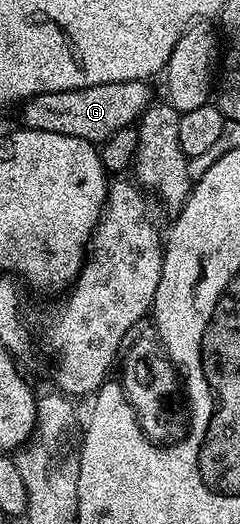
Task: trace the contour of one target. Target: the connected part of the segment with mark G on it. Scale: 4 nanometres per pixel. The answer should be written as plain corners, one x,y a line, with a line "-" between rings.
145,80
118,81
106,85
90,85
69,91
42,93
24,100
19,108
20,119
30,131
62,133
66,137
78,137
82,141
99,145
105,143
118,129
133,126
153,102
154,96

